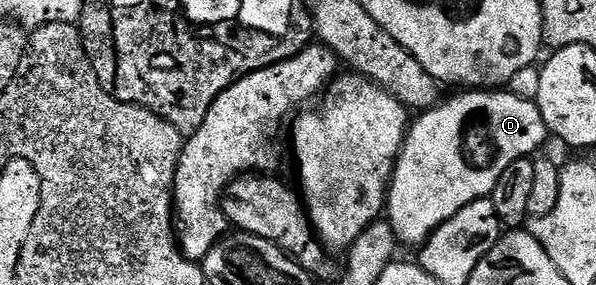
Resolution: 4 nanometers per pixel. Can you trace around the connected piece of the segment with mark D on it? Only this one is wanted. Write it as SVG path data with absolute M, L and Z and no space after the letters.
M469 89L458 95L461 95L458 99L446 98L429 111L420 112L412 120L405 144L401 146L393 182L389 184L387 219L393 224L394 236L402 244L424 243L439 225L455 217L459 209L477 199L490 198L499 177L503 177L503 169L520 159L536 156L545 139L550 138L534 100L515 97L508 89Z

